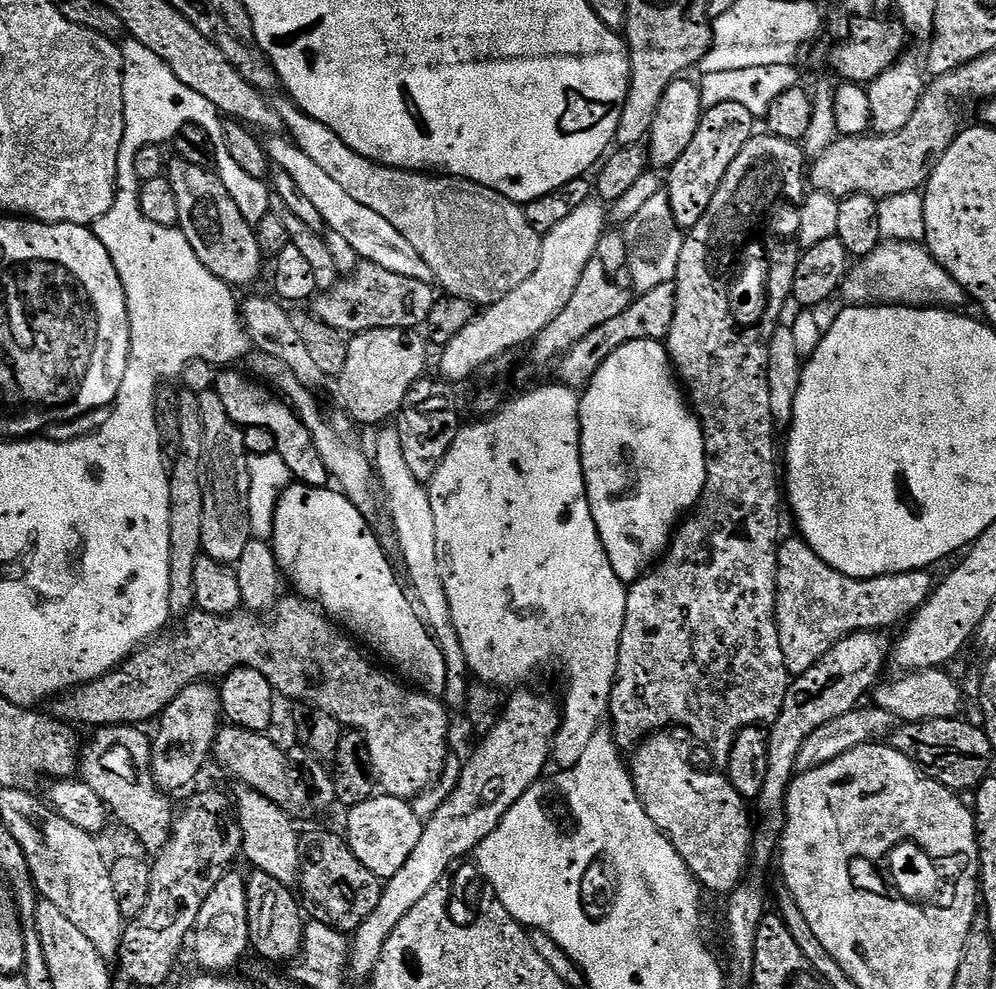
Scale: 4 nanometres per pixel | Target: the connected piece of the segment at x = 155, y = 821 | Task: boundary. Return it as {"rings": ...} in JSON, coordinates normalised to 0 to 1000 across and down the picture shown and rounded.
{"rings":[[[105,734],[91,741],[92,749],[85,751],[80,765],[78,785],[101,807],[113,826],[134,841],[149,863],[160,863],[170,851],[175,832],[175,817],[168,804],[157,795],[151,765],[153,748],[137,734]]]}

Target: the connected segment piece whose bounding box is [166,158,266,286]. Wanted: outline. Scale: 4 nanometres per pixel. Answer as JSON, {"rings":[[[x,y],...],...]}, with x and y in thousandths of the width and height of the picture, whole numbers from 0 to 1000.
{"rings":[[[177,160],[168,167],[167,181],[175,188],[175,200],[179,203],[180,232],[191,245],[195,257],[219,280],[224,287],[253,287],[261,279],[261,270],[267,261],[261,255],[254,228],[243,220],[243,212],[231,200],[227,188],[223,188],[216,173],[200,170],[191,164]]]}

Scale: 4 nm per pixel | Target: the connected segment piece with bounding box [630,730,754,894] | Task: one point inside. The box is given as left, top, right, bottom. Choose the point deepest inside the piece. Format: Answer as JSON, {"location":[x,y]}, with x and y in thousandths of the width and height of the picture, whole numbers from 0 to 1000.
{"location":[708,828]}

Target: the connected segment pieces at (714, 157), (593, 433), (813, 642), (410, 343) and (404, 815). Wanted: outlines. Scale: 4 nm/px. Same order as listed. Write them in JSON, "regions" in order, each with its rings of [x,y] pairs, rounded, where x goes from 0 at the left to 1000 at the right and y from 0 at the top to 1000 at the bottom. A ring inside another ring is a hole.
{"regions":[[[[725,103],[716,109],[708,109],[707,117],[701,127],[701,135],[697,135],[693,148],[689,148],[689,156],[685,156],[685,160],[681,160],[681,164],[677,164],[677,168],[669,174],[669,193],[673,212],[676,213],[677,224],[684,233],[693,233],[701,229],[701,224],[705,224],[705,216],[713,212],[713,204],[717,204],[717,196],[721,196],[721,188],[725,188],[729,172],[733,172],[737,160],[745,156],[745,148],[749,148],[749,144],[753,144],[760,132],[759,125],[761,125],[760,118],[755,117],[753,111],[749,111],[744,104]]],[[[664,345],[633,346],[616,354],[616,358],[612,358],[612,362],[604,366],[604,370],[596,378],[589,392],[585,393],[582,400],[582,462],[588,499],[592,508],[592,520],[596,520],[596,532],[600,532],[600,540],[612,564],[612,572],[616,572],[616,580],[620,580],[620,584],[628,593],[634,593],[670,559],[681,531],[688,525],[689,520],[694,519],[703,509],[703,503],[707,499],[707,488],[711,485],[711,460],[707,458],[707,435],[689,407],[688,397],[681,387],[675,366],[671,363],[670,351]]],[[[801,542],[786,545],[779,581],[779,632],[792,683],[801,685],[827,667],[849,644],[858,639],[887,638],[919,622],[936,604],[936,578],[912,578],[880,585],[853,585],[829,572]]],[[[377,332],[358,336],[349,344],[347,370],[343,370],[339,388],[341,404],[350,413],[350,418],[357,417],[355,425],[358,430],[385,430],[406,412],[412,394],[427,379],[426,371],[430,368],[427,341],[422,338],[409,332]]],[[[385,803],[374,804],[372,809],[355,815],[348,822],[349,841],[347,848],[349,858],[384,892],[396,888],[404,876],[408,876],[408,868],[416,863],[416,855],[420,855],[420,847],[424,847],[426,833],[417,826],[413,812],[408,809],[401,809],[395,805]]]]}

